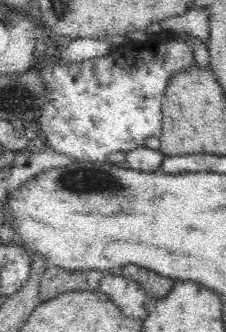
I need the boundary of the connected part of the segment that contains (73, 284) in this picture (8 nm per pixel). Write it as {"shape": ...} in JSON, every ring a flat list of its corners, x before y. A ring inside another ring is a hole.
{"shape":[[47,266,40,278,38,301,53,299,59,294,75,289,85,289,87,279,83,272,60,270,58,267]]}

